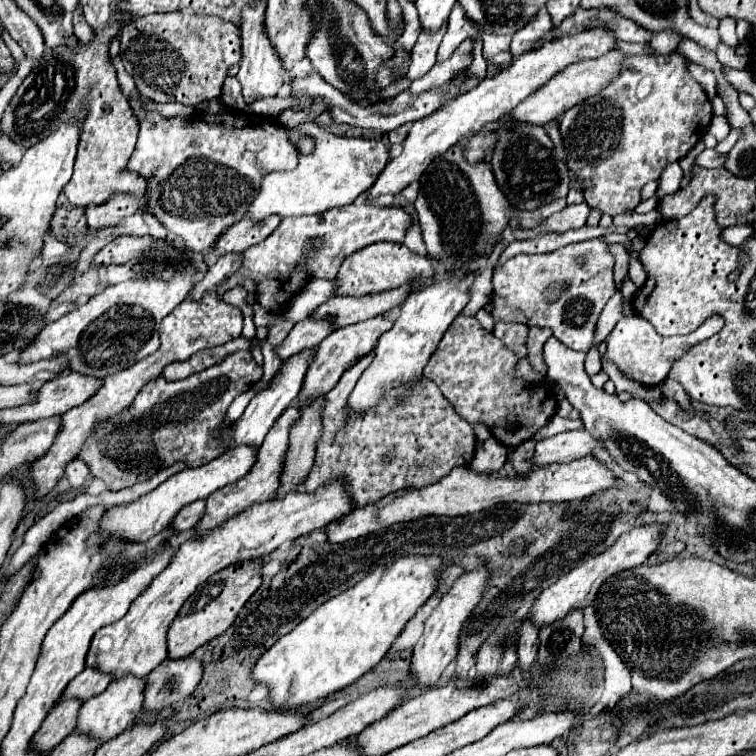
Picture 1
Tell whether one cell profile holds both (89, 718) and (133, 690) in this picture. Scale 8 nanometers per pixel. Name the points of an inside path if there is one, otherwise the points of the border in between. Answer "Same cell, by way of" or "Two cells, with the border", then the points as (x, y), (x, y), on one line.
Same cell, by way of (125, 706)

